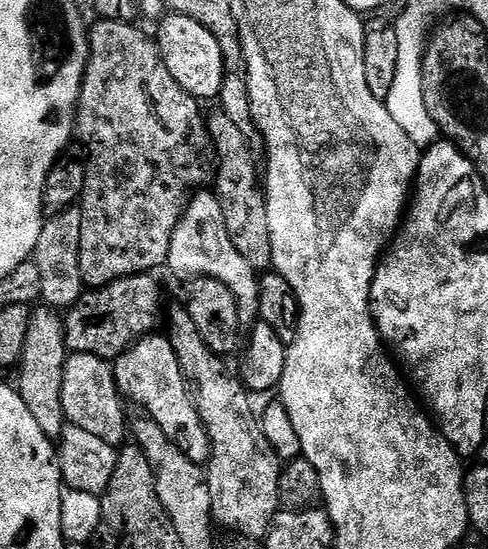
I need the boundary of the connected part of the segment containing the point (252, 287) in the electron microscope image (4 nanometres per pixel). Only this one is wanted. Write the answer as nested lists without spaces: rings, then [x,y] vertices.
[[[198,191],[191,196],[172,235],[166,265],[176,276],[182,277],[181,279],[191,277],[220,279],[220,283],[224,283],[224,287],[228,287],[232,295],[236,295],[243,323],[254,323],[259,320],[259,274],[244,259],[244,255],[240,255],[236,247],[232,247],[232,239],[228,239],[228,227],[224,223],[224,211],[220,211],[220,203],[213,192]]]

